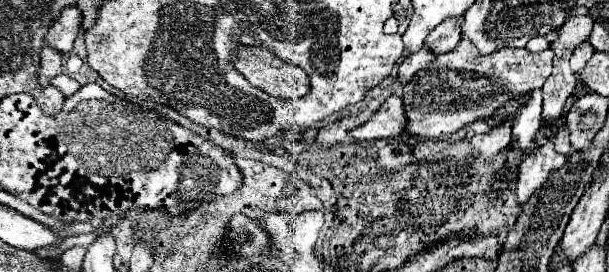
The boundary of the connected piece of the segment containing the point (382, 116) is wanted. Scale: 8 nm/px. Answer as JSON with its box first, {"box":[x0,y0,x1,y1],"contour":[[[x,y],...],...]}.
{"box":[350,95,424,143],"contour":[[[392,95],[384,101],[384,105],[376,111],[376,115],[364,123],[358,129],[352,129],[350,135],[358,141],[382,141],[382,143],[390,143],[390,141],[424,141],[424,137],[404,137],[404,105],[402,99]]]}

